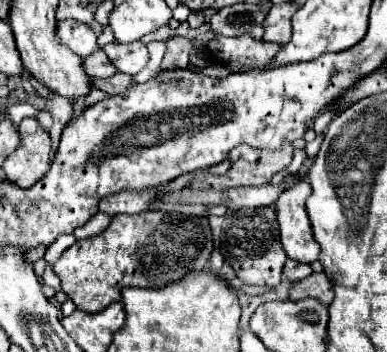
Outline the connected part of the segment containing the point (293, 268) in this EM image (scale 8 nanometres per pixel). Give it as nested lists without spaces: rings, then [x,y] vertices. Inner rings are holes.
[[[287,259],[285,267],[283,267],[283,273],[285,273],[285,277],[289,281],[299,281],[299,279],[305,279],[307,275],[311,275],[311,267],[307,263],[299,263],[299,261]]]

